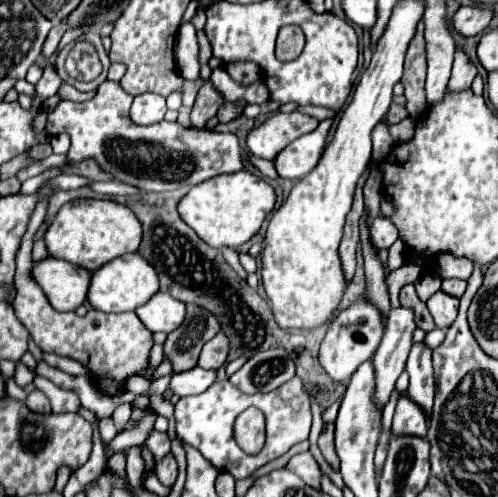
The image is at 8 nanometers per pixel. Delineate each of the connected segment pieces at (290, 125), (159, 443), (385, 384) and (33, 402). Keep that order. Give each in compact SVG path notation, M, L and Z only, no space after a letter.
M289 112L289 114L273 114L267 118L261 126L253 128L247 136L247 148L257 156L265 160L273 160L285 146L289 146L295 138L301 134L307 134L317 128L317 120L311 116L305 116L301 112Z
M155 428L149 432L143 446L147 446L147 450L151 450L151 456L155 458L155 462L159 462L159 458L165 458L171 452L169 434L167 432L157 432Z
M401 306L397 310L391 310L385 336L379 344L379 350L375 352L375 402L379 406L387 404L399 374L405 370L415 328L415 314L411 308Z
M33 390L33 392L27 396L27 402L25 402L25 404L31 406L31 410L35 410L35 412L43 412L43 414L51 412L49 400L47 400L47 396L45 396L41 390Z

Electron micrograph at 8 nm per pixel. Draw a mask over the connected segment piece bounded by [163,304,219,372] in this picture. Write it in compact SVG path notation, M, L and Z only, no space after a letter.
M187 304L187 320L167 336L163 356L171 360L173 372L191 370L197 366L199 352L207 340L219 332L219 322L207 310Z

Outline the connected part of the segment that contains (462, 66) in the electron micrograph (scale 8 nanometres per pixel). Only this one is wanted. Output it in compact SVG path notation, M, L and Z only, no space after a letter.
M455 52L455 60L453 60L453 70L451 70L451 78L449 78L449 92L463 92L471 86L473 78L477 74L477 68L467 60L467 56L463 52Z

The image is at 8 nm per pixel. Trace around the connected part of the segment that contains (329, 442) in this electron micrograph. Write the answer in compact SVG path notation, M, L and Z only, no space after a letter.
M327 424L319 436L319 450L325 458L325 462L333 468L333 470L339 470L339 458L335 454L335 446L333 446L333 424Z

